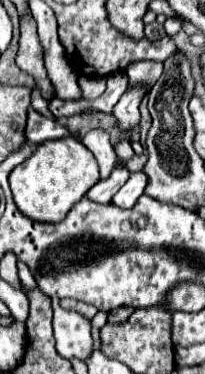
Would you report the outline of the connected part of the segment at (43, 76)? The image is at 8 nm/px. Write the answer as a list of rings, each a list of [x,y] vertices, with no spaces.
[[[24,17],[20,21],[20,51],[16,57],[16,65],[36,79],[36,85],[42,89],[42,96],[46,100],[50,101],[54,97],[53,85],[42,61],[42,47],[36,35],[36,21],[32,17]]]

